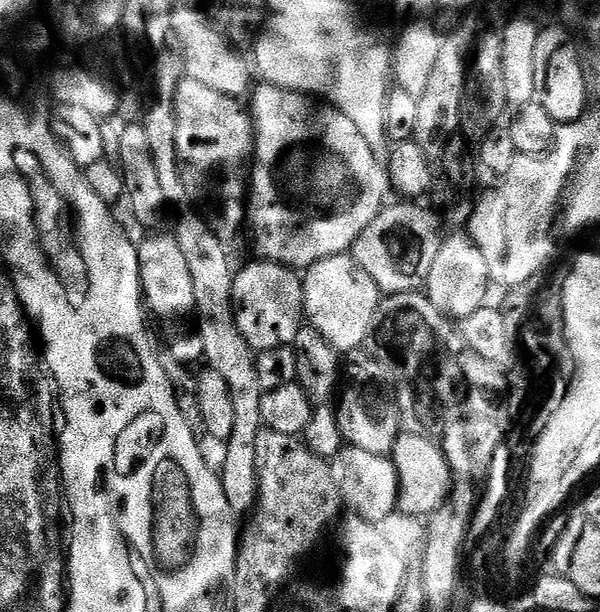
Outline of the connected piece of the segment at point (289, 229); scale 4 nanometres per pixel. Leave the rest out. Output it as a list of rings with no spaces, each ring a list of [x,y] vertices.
[[[261,83],[251,93],[250,115],[254,125],[254,169],[250,174],[250,228],[256,235],[259,255],[273,264],[307,270],[322,258],[343,256],[389,203],[387,167],[370,150],[362,130],[331,106],[311,108],[303,92]]]

